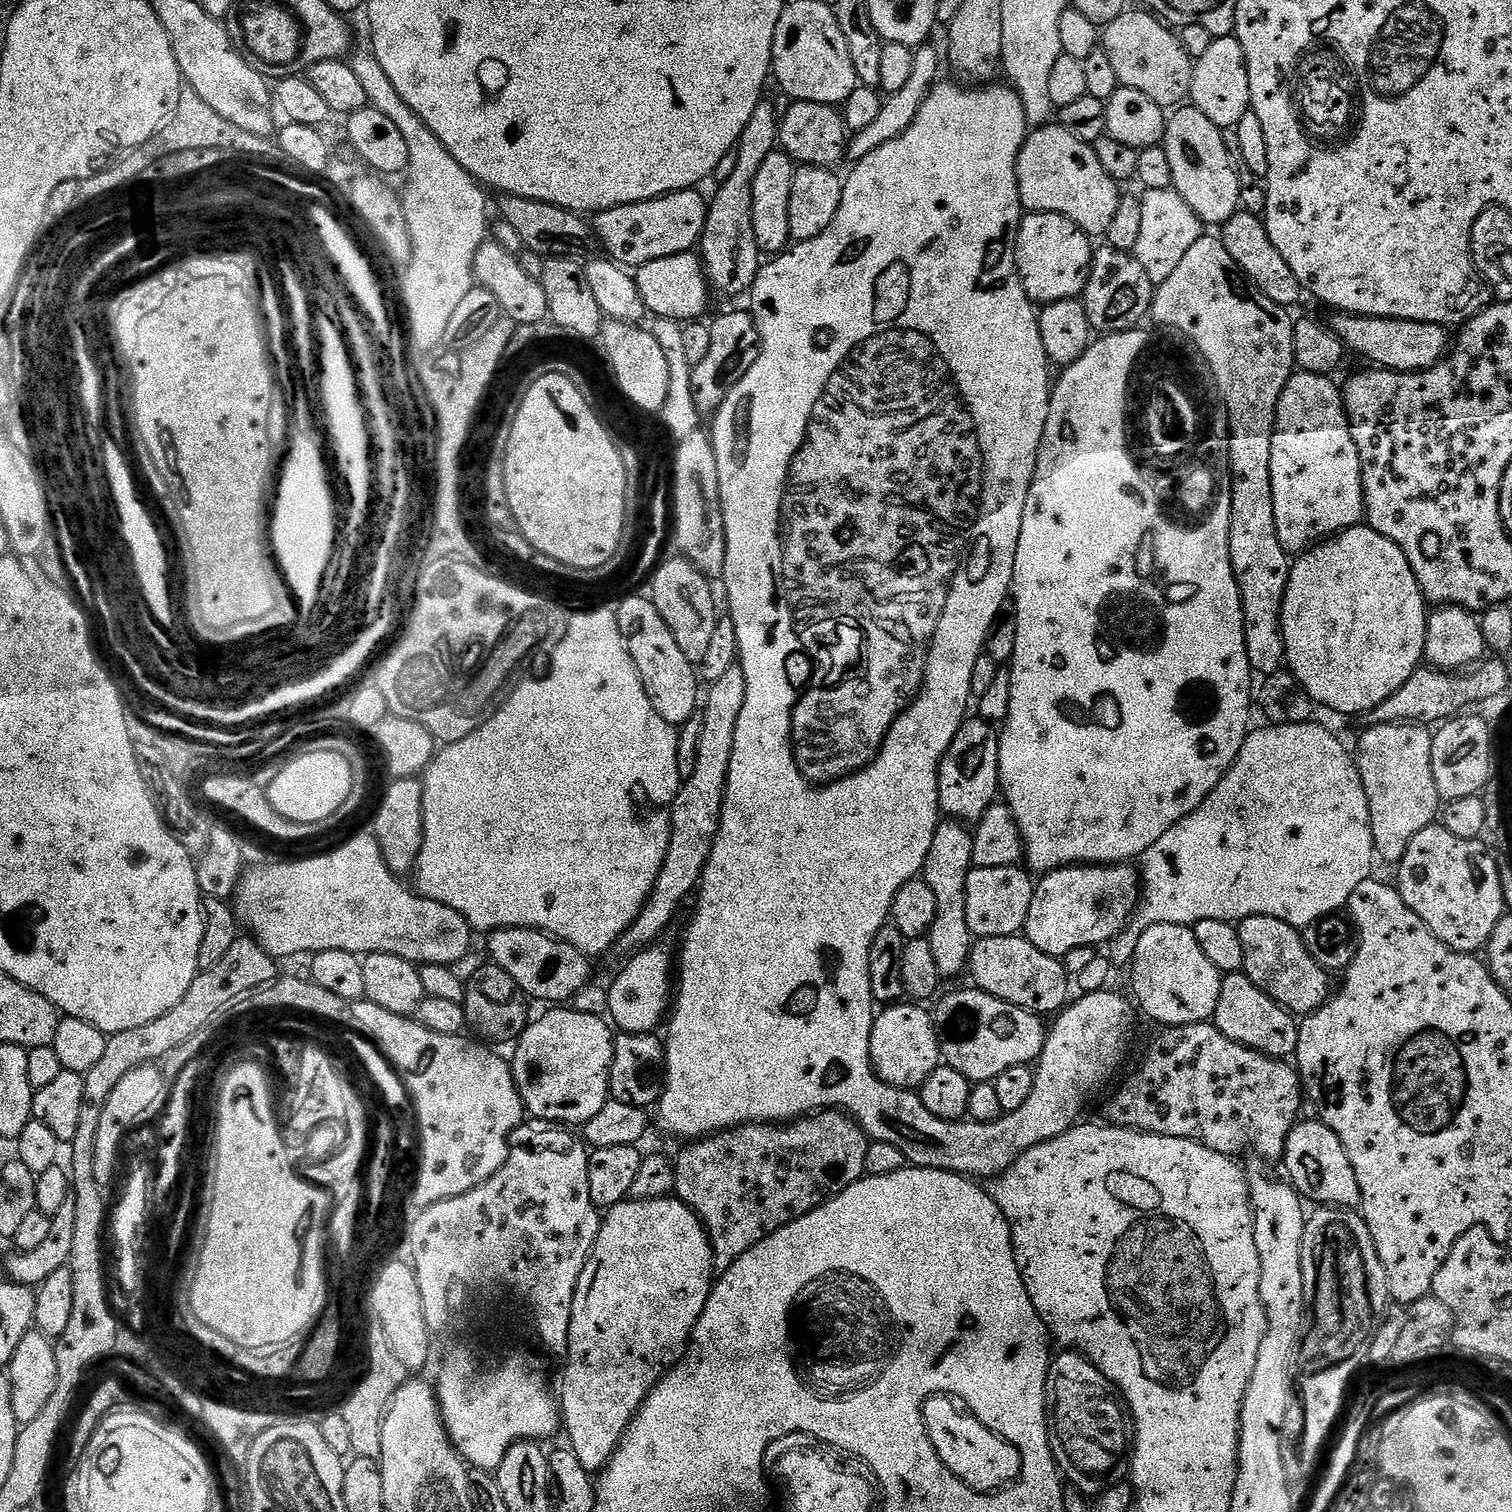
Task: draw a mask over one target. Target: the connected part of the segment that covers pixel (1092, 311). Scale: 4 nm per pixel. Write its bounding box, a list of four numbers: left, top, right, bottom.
[1082,246,1154,333]

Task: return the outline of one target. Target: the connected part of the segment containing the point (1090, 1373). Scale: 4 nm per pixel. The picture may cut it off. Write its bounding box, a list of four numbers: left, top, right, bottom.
[1046,1350,1136,1498]

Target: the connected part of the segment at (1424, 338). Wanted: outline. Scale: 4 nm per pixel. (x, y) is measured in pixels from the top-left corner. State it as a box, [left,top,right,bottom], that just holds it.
[1330,314,1450,372]

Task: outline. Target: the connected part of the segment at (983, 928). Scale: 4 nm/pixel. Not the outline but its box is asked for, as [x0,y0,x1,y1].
[966,866,1033,937]

